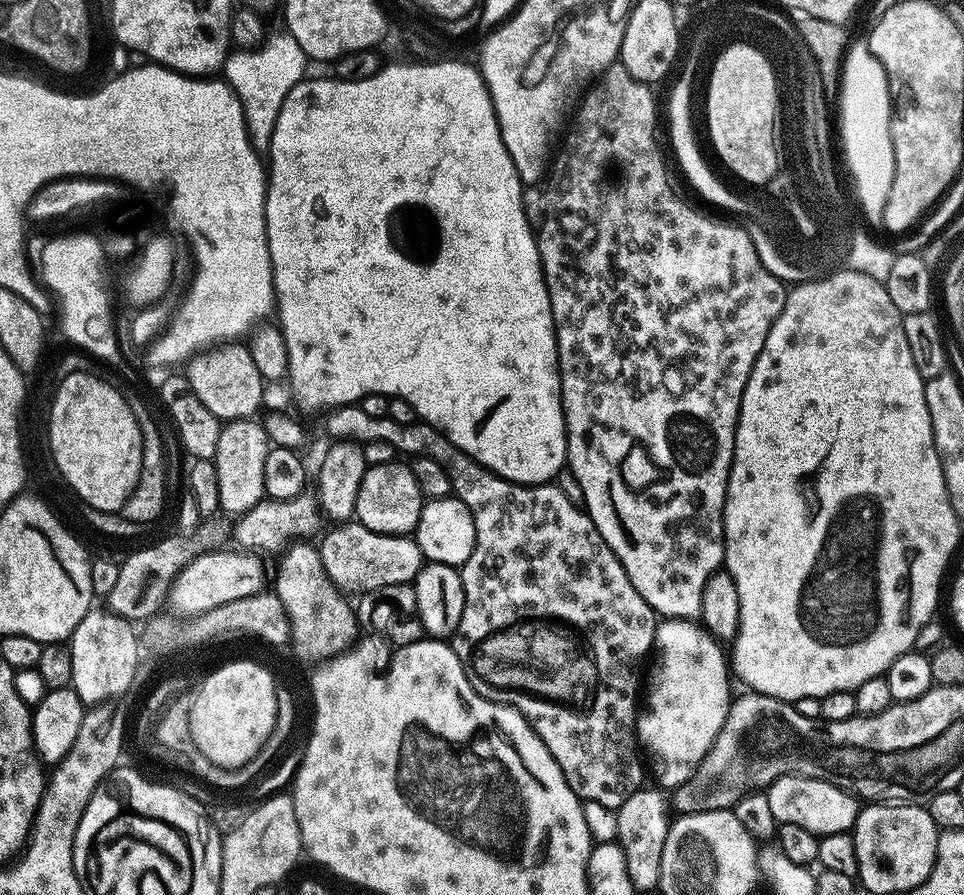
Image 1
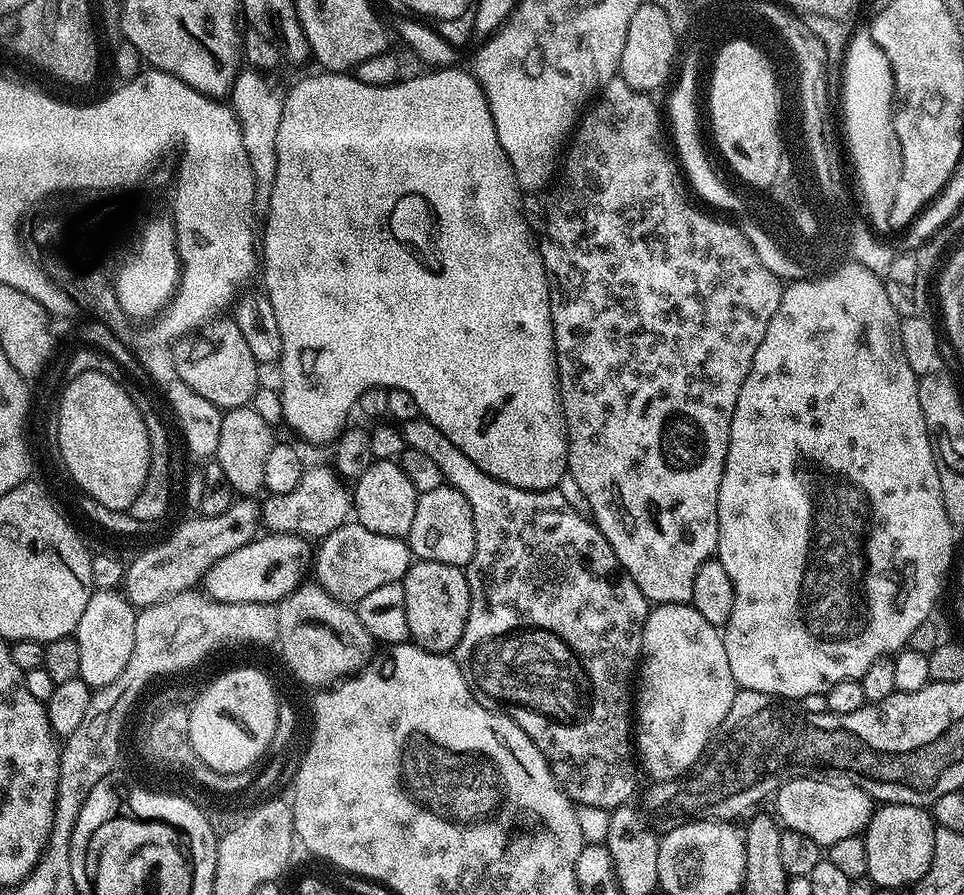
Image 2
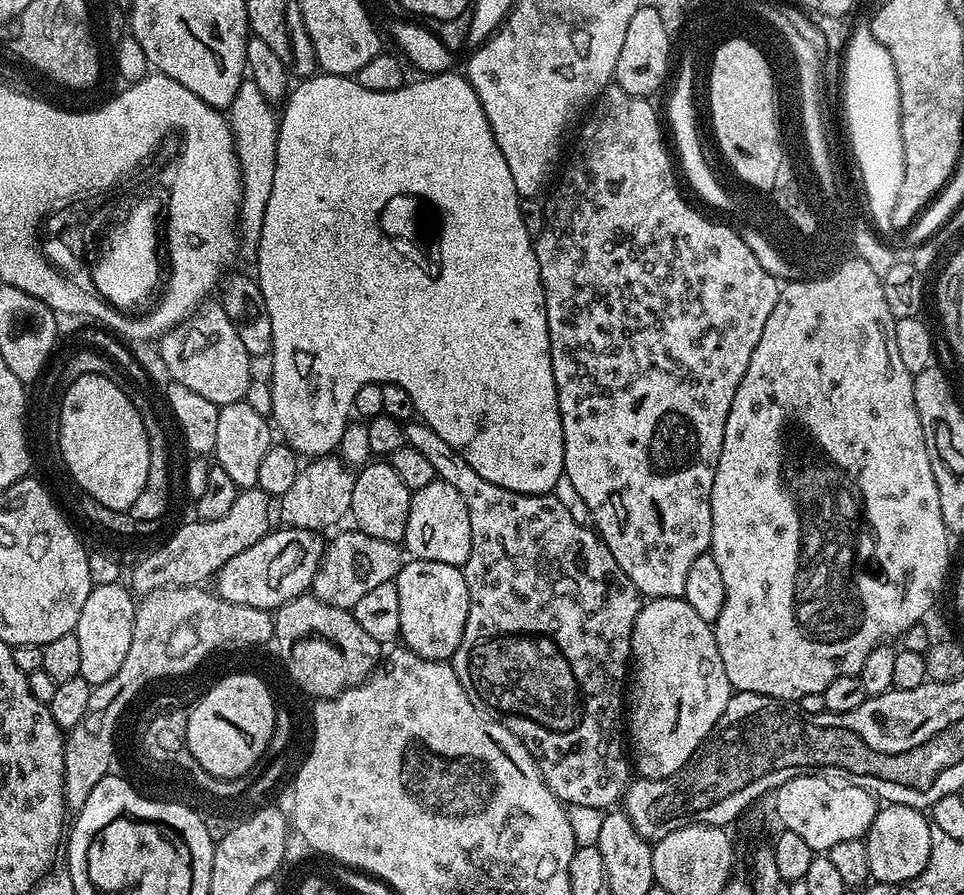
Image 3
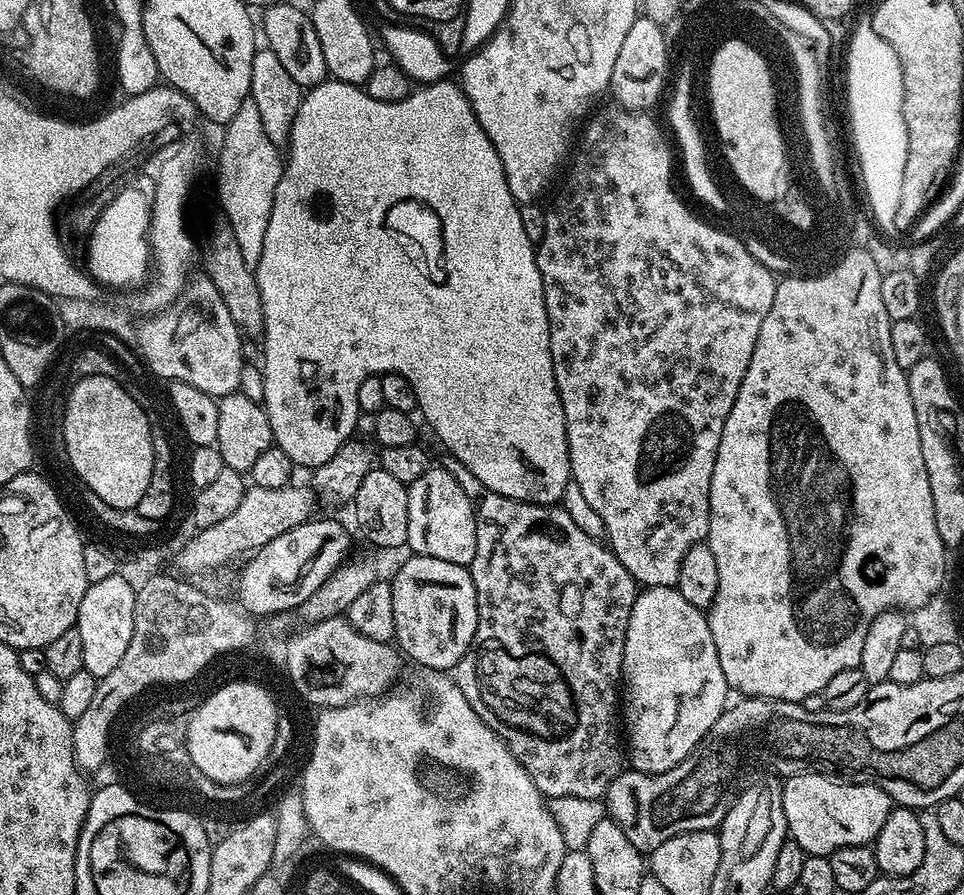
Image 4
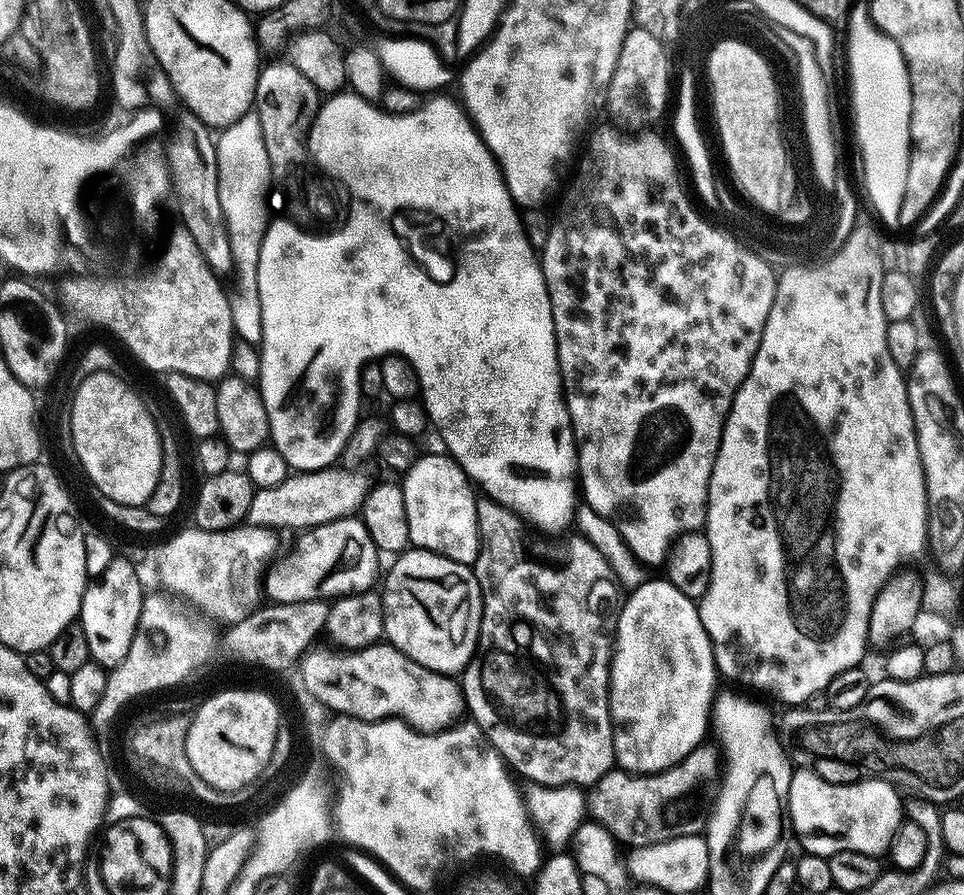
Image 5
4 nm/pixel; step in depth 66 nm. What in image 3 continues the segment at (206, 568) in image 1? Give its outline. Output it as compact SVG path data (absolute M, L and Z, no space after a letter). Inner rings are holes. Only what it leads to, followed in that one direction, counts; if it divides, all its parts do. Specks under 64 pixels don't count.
M283 526L269 530L260 541L254 542L254 546L242 550L242 554L234 554L234 558L230 558L230 562L226 562L226 566L220 568L214 577L215 595L228 600L231 604L254 606L265 610L281 608L286 602L305 595L311 589L316 571L319 570L323 560L325 545L325 537L319 532Z

